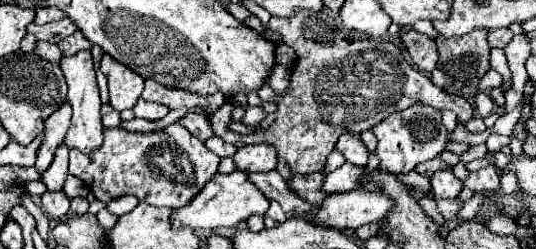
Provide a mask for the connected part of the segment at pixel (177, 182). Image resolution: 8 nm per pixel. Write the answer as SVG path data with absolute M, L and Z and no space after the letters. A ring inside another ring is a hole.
M170 124L156 132L128 132L124 128L104 128L104 142L100 148L92 150L90 154L84 154L80 150L70 150L70 174L80 178L90 192L96 196L96 200L108 202L124 194L134 194L140 202L152 204L152 206L168 206L168 208L180 208L186 206L204 186L206 182L218 172L220 156L210 152L206 144L202 144L192 132L188 132L180 124Z

